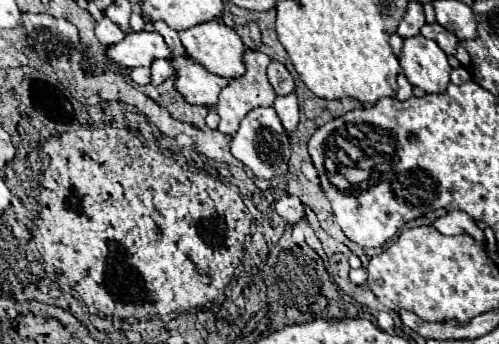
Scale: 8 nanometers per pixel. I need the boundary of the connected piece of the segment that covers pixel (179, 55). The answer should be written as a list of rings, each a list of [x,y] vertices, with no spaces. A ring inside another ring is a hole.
[[[154,22],[156,32],[164,38],[164,42],[168,44],[168,48],[172,50],[172,58],[170,64],[176,70],[176,80],[174,80],[174,88],[176,92],[188,102],[188,104],[196,104],[196,106],[208,106],[208,108],[216,108],[218,102],[218,94],[220,90],[232,82],[230,78],[222,78],[216,74],[210,74],[208,70],[204,70],[204,66],[200,66],[194,58],[188,58],[178,32],[168,28],[164,22]]]

